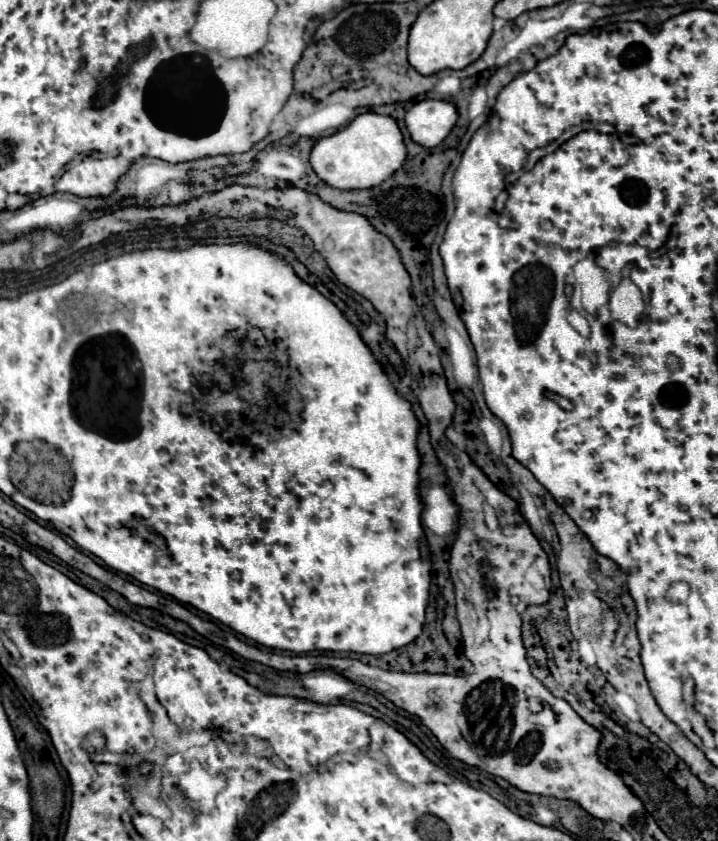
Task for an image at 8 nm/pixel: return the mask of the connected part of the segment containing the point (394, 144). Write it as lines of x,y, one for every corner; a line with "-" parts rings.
364,112
336,134
320,138
312,148
310,162
326,184
340,190
362,190
380,186
388,176
402,168
406,156
408,152
398,122
392,116

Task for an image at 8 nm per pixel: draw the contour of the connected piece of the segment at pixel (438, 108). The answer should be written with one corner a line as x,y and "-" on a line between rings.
422,100
406,112
406,128
412,140
426,148
436,148
458,120
456,106
446,100

